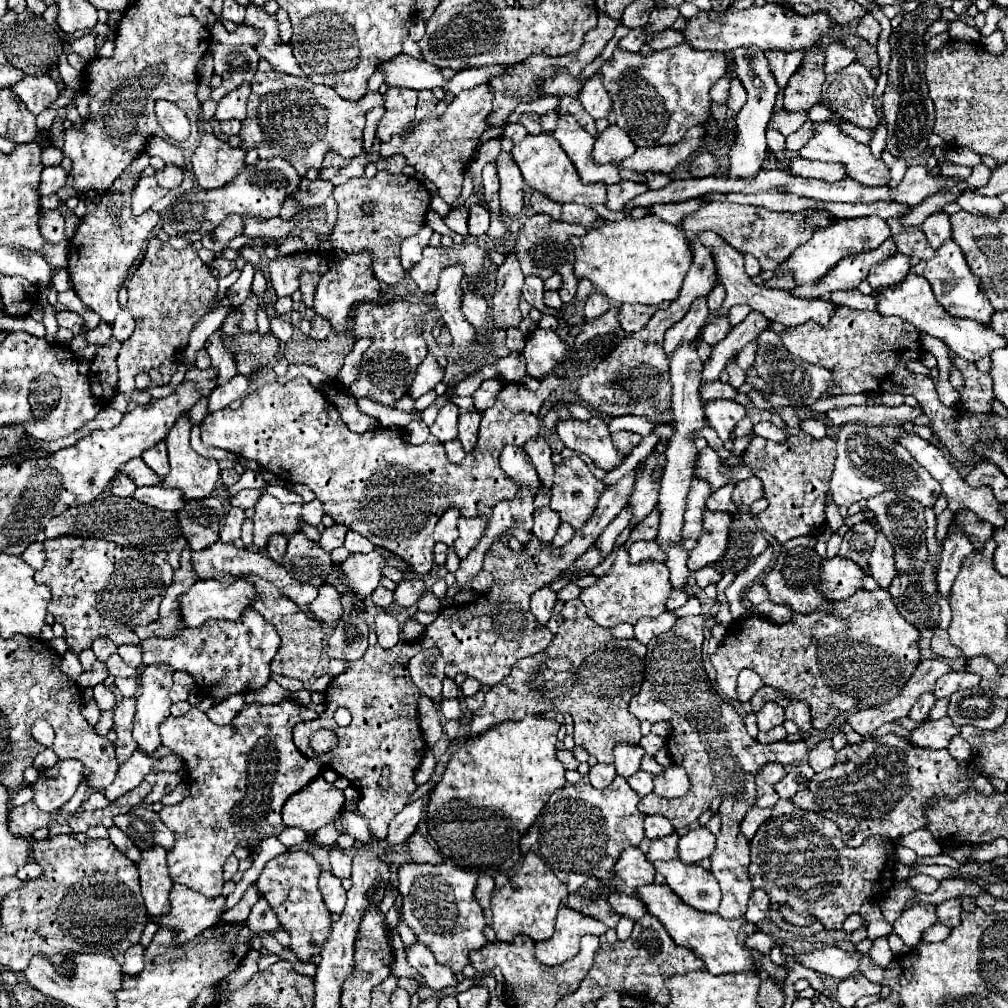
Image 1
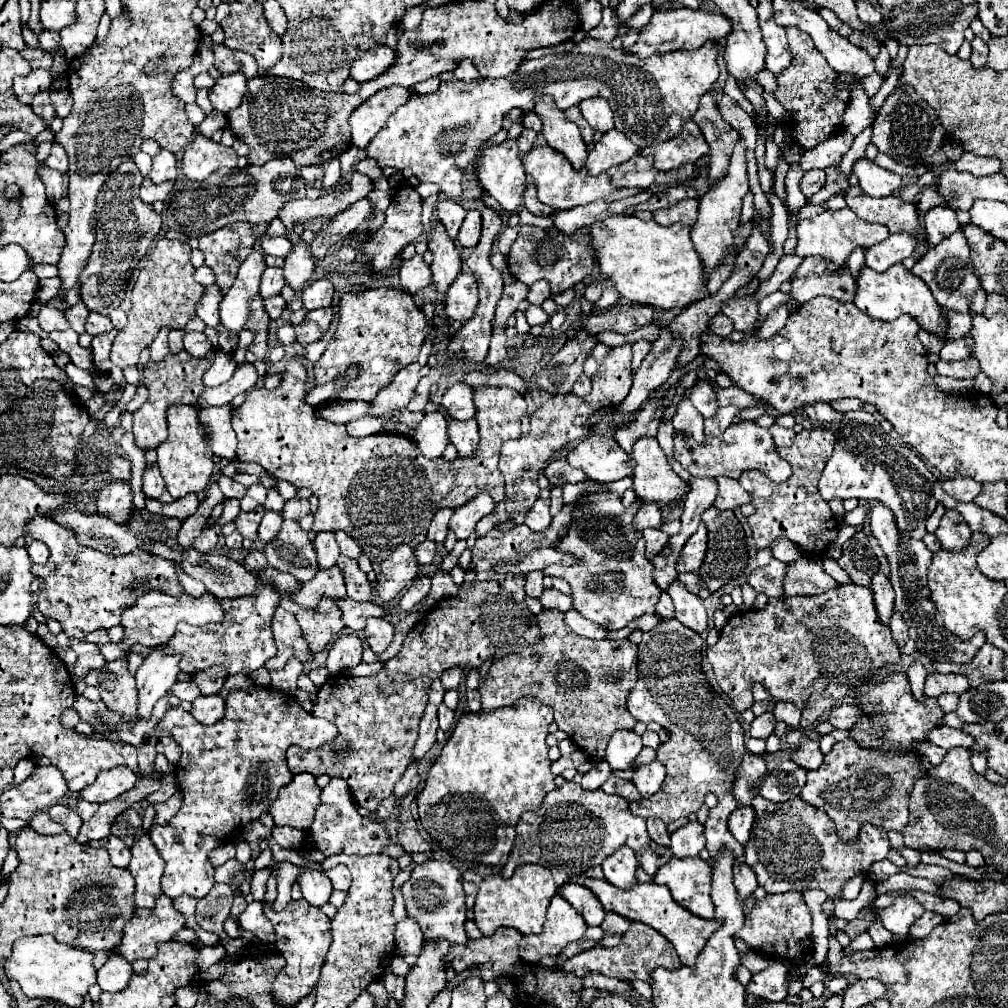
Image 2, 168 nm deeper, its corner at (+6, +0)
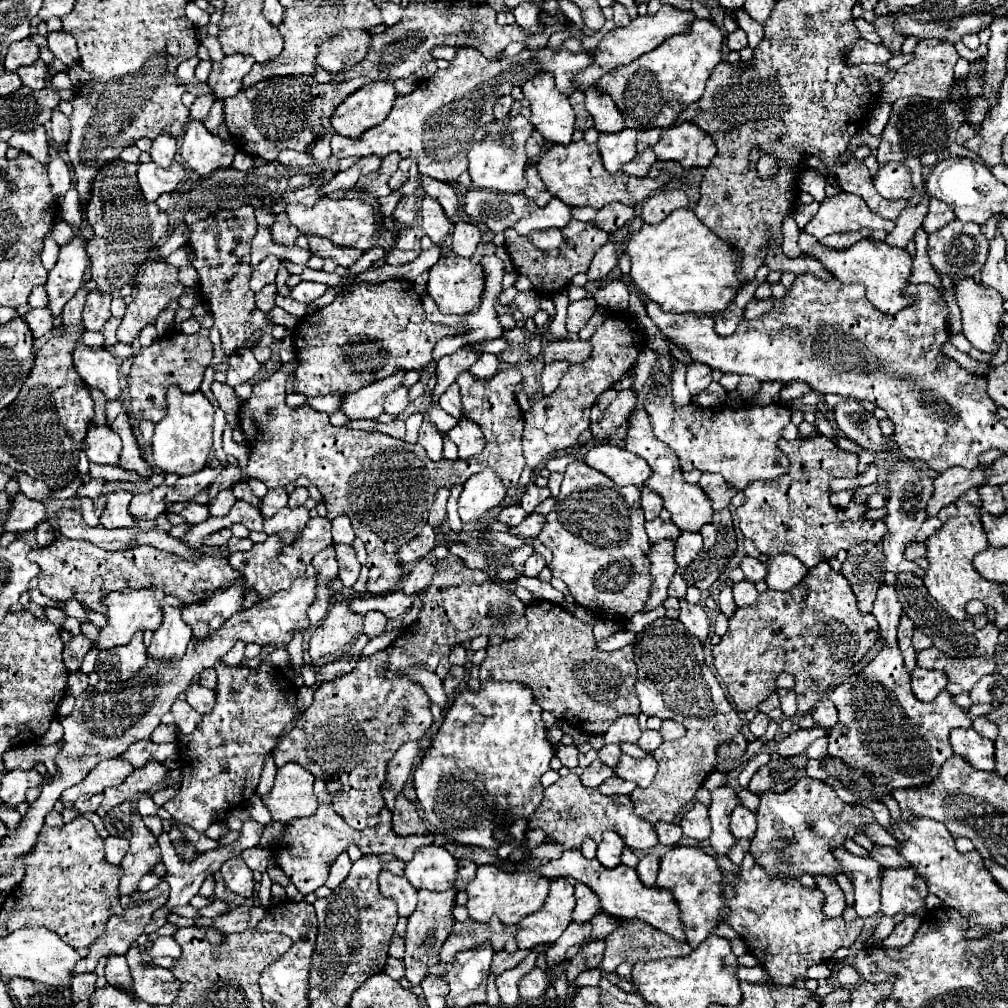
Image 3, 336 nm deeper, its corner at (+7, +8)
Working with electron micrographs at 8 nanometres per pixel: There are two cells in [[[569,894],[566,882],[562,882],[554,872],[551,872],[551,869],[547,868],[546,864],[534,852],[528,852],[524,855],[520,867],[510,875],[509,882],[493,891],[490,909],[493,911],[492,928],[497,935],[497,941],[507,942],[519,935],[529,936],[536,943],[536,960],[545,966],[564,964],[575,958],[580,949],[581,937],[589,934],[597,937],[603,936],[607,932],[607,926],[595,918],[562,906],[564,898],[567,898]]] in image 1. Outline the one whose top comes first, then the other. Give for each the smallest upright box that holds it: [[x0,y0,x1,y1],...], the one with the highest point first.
[[490,852,569,943],[535,906,607,966]]

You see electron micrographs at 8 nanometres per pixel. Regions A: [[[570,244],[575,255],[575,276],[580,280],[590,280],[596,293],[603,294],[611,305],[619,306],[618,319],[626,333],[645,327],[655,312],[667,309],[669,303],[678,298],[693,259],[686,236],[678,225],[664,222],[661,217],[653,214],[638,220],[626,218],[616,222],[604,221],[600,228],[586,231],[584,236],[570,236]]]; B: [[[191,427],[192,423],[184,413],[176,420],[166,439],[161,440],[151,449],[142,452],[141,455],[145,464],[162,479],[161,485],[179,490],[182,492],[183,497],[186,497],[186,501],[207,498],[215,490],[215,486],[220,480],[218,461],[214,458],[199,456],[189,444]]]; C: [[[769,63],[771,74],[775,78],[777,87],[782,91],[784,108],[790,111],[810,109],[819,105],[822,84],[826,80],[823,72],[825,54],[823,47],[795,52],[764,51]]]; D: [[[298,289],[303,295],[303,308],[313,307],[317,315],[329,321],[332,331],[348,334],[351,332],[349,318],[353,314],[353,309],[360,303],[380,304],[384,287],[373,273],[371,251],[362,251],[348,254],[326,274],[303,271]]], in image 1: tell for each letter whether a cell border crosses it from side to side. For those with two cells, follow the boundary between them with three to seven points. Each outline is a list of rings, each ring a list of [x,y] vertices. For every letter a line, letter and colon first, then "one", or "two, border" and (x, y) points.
A: two, border (668, 303), (646, 304), (625, 302), (619, 306)
B: two, border (166, 439), (167, 465), (169, 468), (168, 472), (161, 478)
C: two, border (805, 52), (799, 67), (790, 76), (786, 85), (781, 90)
D: two, border (322, 274), (316, 283), (312, 306)

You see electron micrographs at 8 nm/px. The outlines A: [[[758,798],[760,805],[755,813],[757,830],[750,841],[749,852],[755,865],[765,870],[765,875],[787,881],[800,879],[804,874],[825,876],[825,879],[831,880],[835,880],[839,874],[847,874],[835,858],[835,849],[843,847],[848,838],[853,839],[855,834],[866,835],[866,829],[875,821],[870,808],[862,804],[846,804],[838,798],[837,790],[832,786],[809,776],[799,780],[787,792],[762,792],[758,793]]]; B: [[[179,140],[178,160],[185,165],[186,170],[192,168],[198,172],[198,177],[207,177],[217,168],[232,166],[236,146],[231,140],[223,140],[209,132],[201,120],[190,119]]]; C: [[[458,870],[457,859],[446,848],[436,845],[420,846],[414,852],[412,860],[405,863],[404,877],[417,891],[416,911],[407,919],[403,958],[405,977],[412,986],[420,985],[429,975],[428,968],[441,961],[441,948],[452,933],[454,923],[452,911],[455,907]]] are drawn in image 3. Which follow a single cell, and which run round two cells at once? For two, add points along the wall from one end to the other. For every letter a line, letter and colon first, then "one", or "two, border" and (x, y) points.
A: one
B: one
C: two, border (455, 890), (450, 888), (445, 891), (431, 891), (428, 889), (417, 891)

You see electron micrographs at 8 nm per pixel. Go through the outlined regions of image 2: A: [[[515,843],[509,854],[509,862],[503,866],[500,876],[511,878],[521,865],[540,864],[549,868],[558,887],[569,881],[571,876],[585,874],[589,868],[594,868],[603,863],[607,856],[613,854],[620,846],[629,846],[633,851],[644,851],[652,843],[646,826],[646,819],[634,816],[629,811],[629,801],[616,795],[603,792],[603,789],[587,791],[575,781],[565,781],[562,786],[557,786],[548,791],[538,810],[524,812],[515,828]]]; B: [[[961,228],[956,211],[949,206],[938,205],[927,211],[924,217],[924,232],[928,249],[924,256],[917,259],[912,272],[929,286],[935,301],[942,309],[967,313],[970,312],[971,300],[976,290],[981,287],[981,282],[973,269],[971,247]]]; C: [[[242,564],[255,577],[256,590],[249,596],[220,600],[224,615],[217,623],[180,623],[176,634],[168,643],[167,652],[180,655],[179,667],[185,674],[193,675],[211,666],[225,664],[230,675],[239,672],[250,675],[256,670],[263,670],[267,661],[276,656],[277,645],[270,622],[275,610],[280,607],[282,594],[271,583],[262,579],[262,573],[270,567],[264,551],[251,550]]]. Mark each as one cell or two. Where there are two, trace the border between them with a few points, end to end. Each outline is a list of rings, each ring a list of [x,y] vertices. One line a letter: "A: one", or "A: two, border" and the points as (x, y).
A: one
B: two, border (959, 230), (957, 229), (950, 233), (934, 245), (928, 245)
C: one

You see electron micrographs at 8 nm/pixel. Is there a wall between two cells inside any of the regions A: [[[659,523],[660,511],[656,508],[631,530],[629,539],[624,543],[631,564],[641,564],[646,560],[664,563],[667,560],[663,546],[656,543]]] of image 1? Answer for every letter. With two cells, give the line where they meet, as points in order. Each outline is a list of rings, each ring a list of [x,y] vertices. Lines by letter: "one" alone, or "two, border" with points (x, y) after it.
A: two, border (655, 541), (641, 539), (634, 541), (627, 548)

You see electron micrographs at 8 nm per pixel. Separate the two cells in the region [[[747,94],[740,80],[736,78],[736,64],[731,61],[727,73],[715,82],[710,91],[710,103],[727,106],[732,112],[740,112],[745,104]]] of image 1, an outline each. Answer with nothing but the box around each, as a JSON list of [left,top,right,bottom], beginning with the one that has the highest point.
[[710,61,736,106],[727,78,747,112]]

